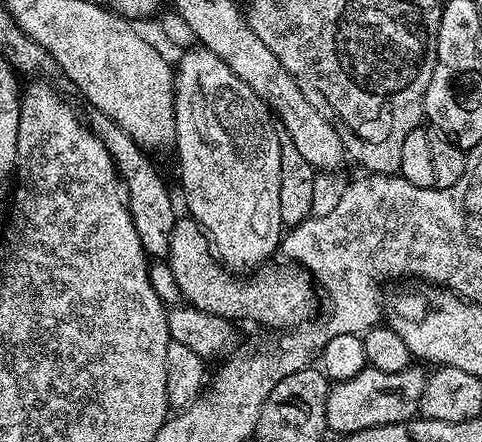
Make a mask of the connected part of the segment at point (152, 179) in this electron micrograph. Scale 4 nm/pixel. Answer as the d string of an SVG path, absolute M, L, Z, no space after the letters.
M92 111L89 116L89 127L95 133L95 137L109 150L109 154L115 163L115 171L121 177L122 187L125 189L125 203L131 211L133 226L137 226L137 236L141 238L141 246L148 257L166 258L169 254L171 231L177 219L175 204L171 201L171 192L163 181L163 176L151 165L151 160L146 151L139 147L121 126L113 118L109 118L103 112Z

